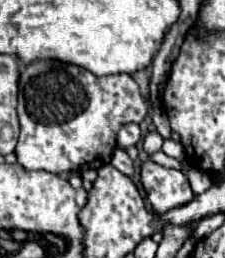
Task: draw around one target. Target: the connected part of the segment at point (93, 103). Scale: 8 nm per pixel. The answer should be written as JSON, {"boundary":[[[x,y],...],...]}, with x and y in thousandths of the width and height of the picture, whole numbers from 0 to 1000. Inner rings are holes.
{"boundary":[[[151,233],[89,264],[80,310],[80,457],[89,457],[89,527],[71,566],[80,628],[116,659],[204,659],[231,674],[276,667],[356,667],[400,651],[444,651],[498,620],[516,581],[516,519],[551,481],[631,473],[667,426],[622,364],[613,326],[578,287],[498,287],[498,295],[418,295],[409,279],[293,248],[267,233]]]}

